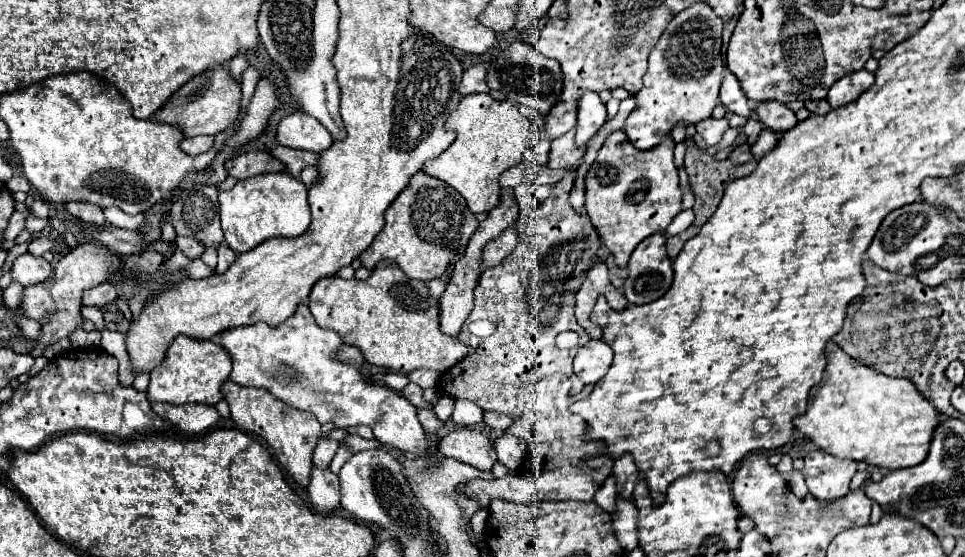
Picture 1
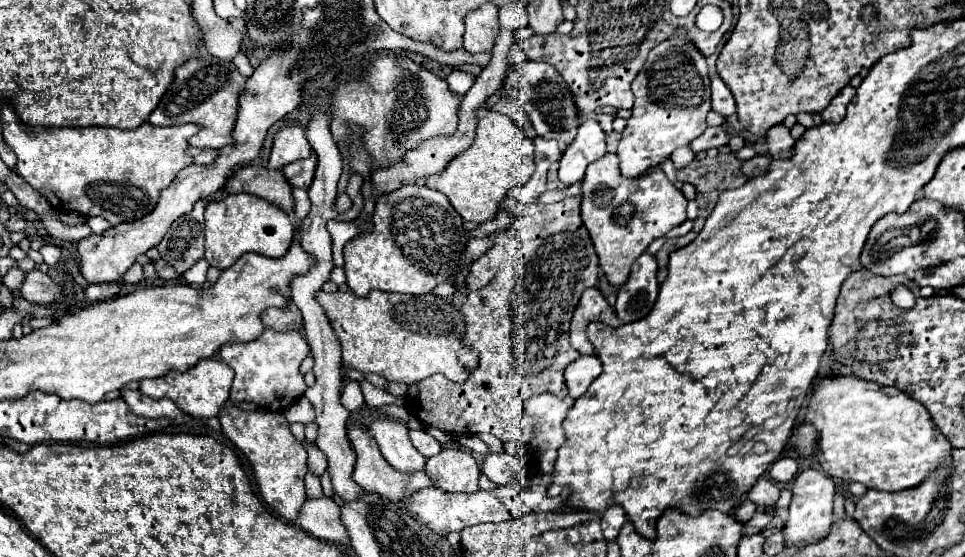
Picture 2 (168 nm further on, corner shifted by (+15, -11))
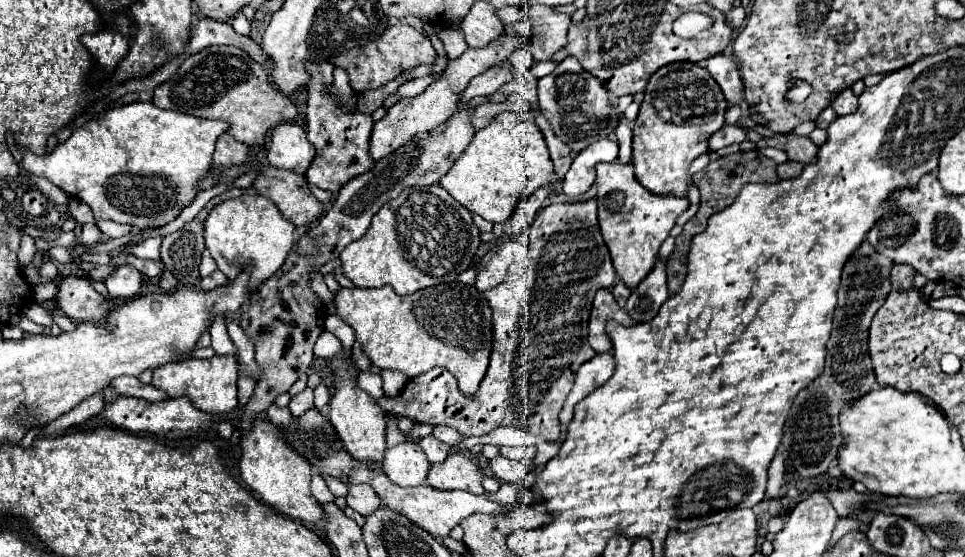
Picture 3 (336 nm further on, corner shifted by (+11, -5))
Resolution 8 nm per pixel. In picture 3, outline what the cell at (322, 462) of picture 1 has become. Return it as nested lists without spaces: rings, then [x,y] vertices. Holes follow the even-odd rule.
[[[318,474],[312,476],[312,496],[314,496],[320,504],[330,504],[330,502],[334,502],[334,494],[328,490],[324,478],[320,478]]]

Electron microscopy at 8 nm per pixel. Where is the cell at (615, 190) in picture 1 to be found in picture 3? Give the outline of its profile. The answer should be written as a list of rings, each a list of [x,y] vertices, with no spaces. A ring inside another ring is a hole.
[[[618,162],[598,164],[598,222],[604,236],[604,242],[610,250],[614,268],[622,282],[628,288],[636,288],[644,276],[650,274],[658,260],[658,250],[662,242],[668,238],[676,218],[688,210],[688,198],[674,196],[656,196],[648,192],[640,182],[636,182],[632,166],[624,166]]]

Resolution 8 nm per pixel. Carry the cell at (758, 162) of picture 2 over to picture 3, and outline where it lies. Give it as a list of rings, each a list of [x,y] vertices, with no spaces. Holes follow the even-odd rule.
[[[784,162],[778,166],[778,176],[782,180],[790,180],[790,178],[796,178],[802,170],[804,170],[804,164],[800,162]]]

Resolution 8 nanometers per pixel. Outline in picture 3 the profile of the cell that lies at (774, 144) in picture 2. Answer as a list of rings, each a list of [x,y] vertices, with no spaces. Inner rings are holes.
[[[790,134],[788,144],[786,144],[786,154],[788,154],[788,160],[792,160],[792,162],[808,164],[808,162],[816,162],[818,146],[806,136]]]

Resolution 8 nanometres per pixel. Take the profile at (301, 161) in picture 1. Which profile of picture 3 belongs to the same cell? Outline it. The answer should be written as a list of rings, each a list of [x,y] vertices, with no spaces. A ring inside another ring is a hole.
[[[306,62],[310,84],[308,84],[308,112],[306,112],[307,139],[316,148],[316,158],[312,166],[306,172],[306,178],[310,184],[316,184],[318,188],[338,192],[348,180],[368,172],[374,162],[368,156],[370,148],[370,132],[374,126],[372,116],[368,114],[346,114],[340,112],[340,104],[326,94],[326,88],[332,86],[332,70],[334,66],[330,62],[314,64]]]

